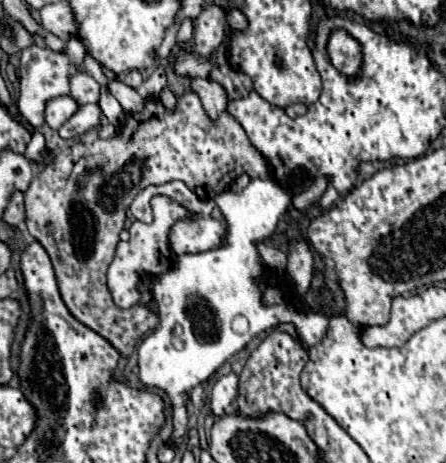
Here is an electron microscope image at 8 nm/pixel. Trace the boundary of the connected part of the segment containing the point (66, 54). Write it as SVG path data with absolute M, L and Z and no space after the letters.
M69 38L61 52L53 52L51 48L39 48L37 44L21 52L17 108L25 120L31 120L33 128L43 126L45 122L43 112L45 112L47 100L55 96L69 96L69 78L79 72L83 56L85 56L85 48L75 48L75 38Z

